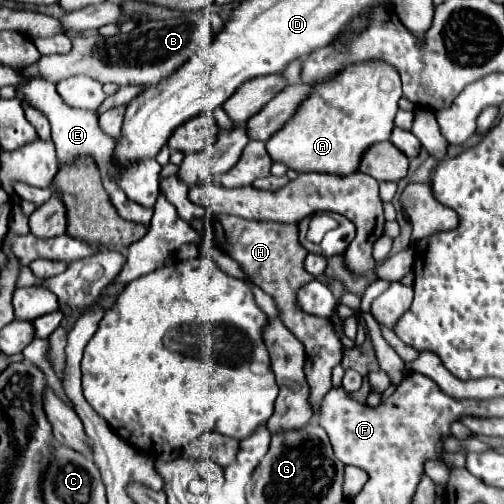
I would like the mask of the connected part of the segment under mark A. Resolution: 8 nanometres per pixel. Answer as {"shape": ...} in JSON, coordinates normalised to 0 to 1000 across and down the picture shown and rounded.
{"shape":[[[752,123],[700,127],[696,135],[688,135],[677,147],[669,147],[661,159],[649,159],[649,163],[625,171],[621,187],[597,206],[597,214],[589,214],[585,230],[546,270],[538,270],[530,278],[526,294],[530,294],[530,302],[534,302],[534,310],[538,310],[542,321],[558,321],[558,325],[565,325],[569,333],[577,333],[585,341],[645,341],[645,345],[665,345],[665,349],[692,349],[692,345],[700,345],[700,341],[712,337],[712,321],[716,321],[716,313],[720,313],[720,306],[728,302],[732,290],[740,290],[748,282],[760,282],[760,278],[772,278],[776,258],[780,258],[780,234],[784,234],[784,226],[792,218],[792,210],[788,210],[792,194],[796,194],[796,159],[792,159],[792,147],[784,143],[784,135],[768,135],[768,127],[752,127]]]}

